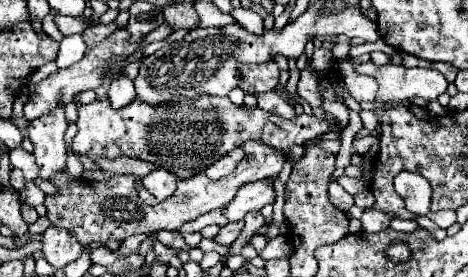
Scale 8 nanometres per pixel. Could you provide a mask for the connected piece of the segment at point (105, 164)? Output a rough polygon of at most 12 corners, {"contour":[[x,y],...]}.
{"contour":[[137,158],[95,160],[95,166],[111,174],[143,178],[155,166]]}

